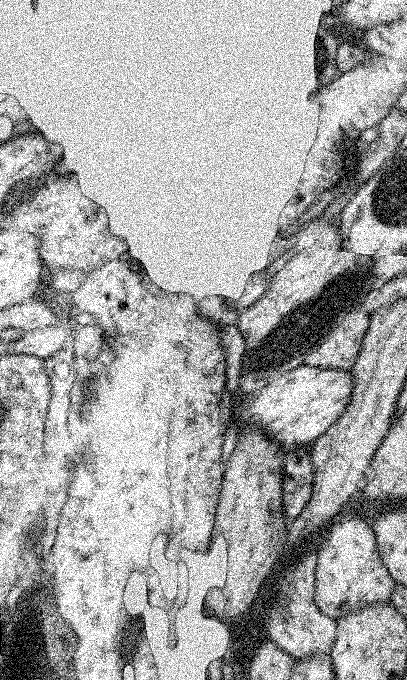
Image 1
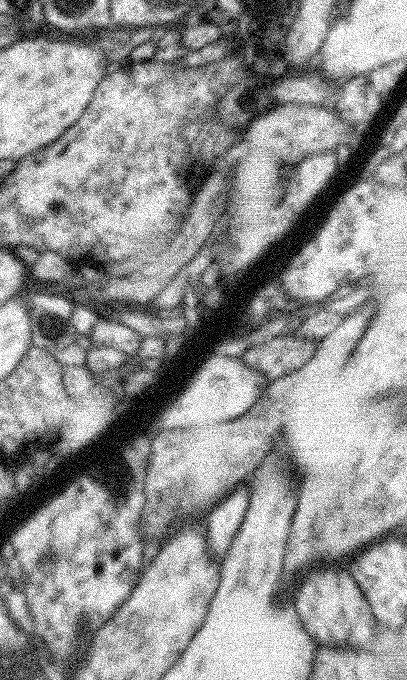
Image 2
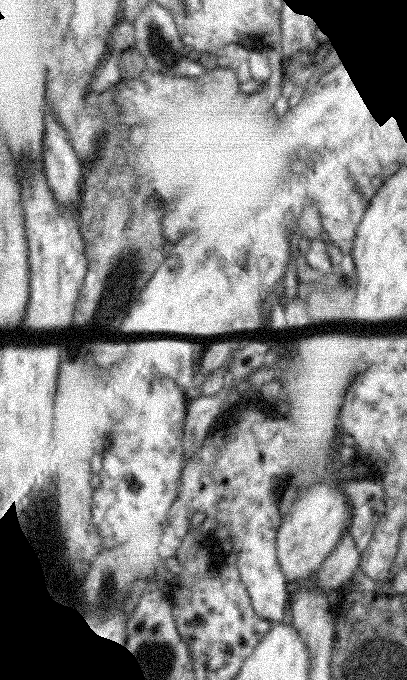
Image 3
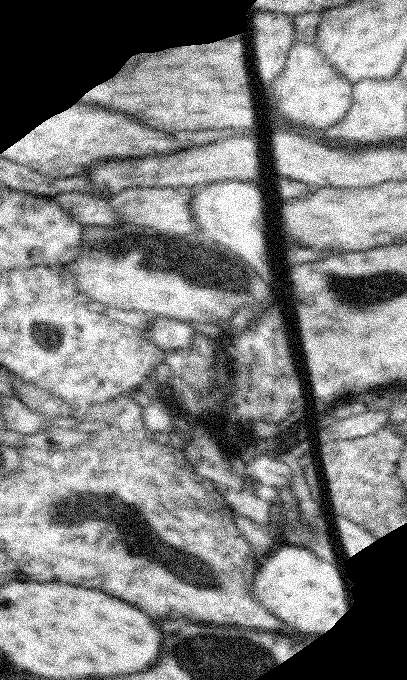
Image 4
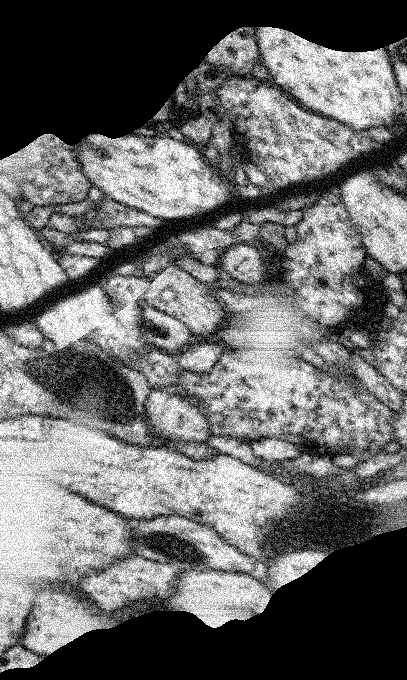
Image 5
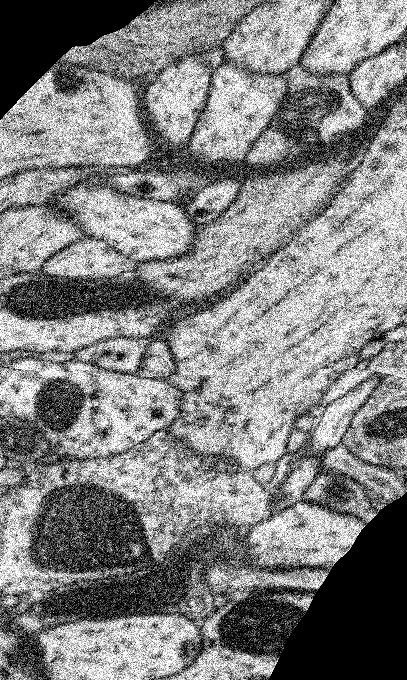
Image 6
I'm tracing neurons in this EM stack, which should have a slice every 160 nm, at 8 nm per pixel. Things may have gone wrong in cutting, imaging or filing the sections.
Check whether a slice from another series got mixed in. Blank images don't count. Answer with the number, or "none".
none

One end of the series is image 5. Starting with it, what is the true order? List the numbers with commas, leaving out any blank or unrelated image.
5, 3, 2, 4, 1, 6

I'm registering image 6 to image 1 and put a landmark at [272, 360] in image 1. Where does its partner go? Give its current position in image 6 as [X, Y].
[167, 291]

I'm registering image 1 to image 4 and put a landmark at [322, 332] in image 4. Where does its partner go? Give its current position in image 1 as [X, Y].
[154, 463]

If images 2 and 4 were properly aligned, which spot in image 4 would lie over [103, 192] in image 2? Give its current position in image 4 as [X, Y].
[148, 527]

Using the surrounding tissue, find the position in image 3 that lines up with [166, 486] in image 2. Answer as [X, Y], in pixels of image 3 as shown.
[127, 229]

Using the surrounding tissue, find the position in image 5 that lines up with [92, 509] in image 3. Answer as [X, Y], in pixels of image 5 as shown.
[374, 470]

